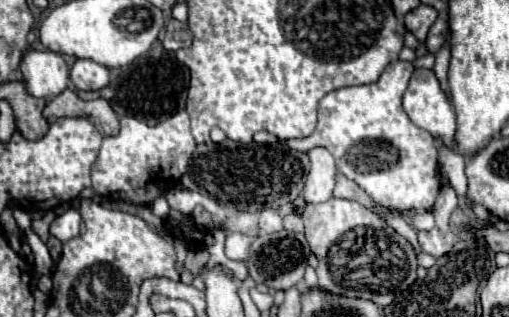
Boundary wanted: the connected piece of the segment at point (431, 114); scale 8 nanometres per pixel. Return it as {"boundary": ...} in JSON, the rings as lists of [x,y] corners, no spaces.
{"boundary":[[[415,68],[413,78],[409,82],[409,88],[407,88],[405,96],[403,96],[403,108],[405,108],[407,116],[413,120],[413,124],[417,124],[419,128],[427,130],[431,136],[435,136],[437,140],[441,140],[443,146],[447,146],[447,148],[453,148],[455,146],[457,116],[453,112],[451,102],[445,96],[445,92],[439,88],[439,82],[437,82],[433,70]]]}

